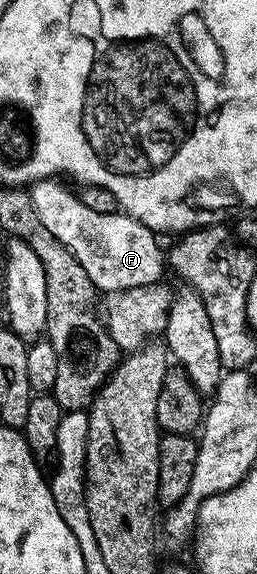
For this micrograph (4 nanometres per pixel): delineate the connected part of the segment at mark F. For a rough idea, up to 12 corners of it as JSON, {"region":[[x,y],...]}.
{"region":[[60,179],[30,192],[97,290],[157,284],[166,253],[123,211],[90,211]]}

